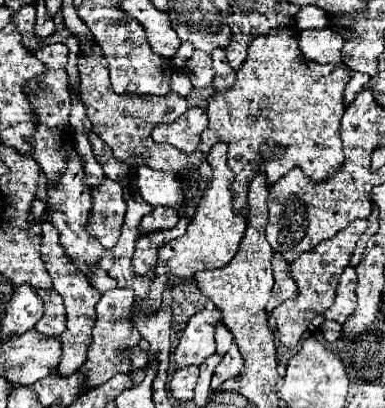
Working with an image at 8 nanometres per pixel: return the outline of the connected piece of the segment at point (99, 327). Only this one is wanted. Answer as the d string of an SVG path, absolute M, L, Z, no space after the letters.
M114 288L102 294L96 310L98 310L98 318L92 330L92 344L90 344L90 352L86 362L78 368L78 372L84 376L84 380L88 380L84 384L84 390L90 388L98 388L100 384L104 384L108 378L116 376L116 374L128 374L132 364L130 364L130 352L132 348L142 340L138 330L128 330L128 326L132 324L132 306L134 306L134 298L132 298L132 290L130 288Z

